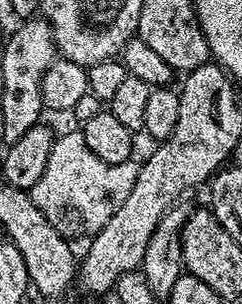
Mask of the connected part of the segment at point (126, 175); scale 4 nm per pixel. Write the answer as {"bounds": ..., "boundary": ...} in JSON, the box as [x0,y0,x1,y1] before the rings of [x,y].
{"bounds":[40,131,139,235],"boundary":[[[81,131],[66,133],[63,137],[61,134],[55,140],[52,151],[48,155],[48,167],[44,167],[44,175],[40,182],[42,211],[57,227],[62,225],[61,221],[65,219],[66,213],[71,213],[75,223],[80,228],[87,229],[87,234],[93,235],[108,223],[108,219],[112,219],[112,215],[116,215],[116,211],[120,211],[124,199],[128,199],[128,194],[132,191],[132,183],[136,183],[138,166],[139,162],[134,159],[124,163],[104,163],[104,159],[99,159],[97,155],[92,155],[92,151],[88,151],[88,143],[84,143],[84,135]]]}

